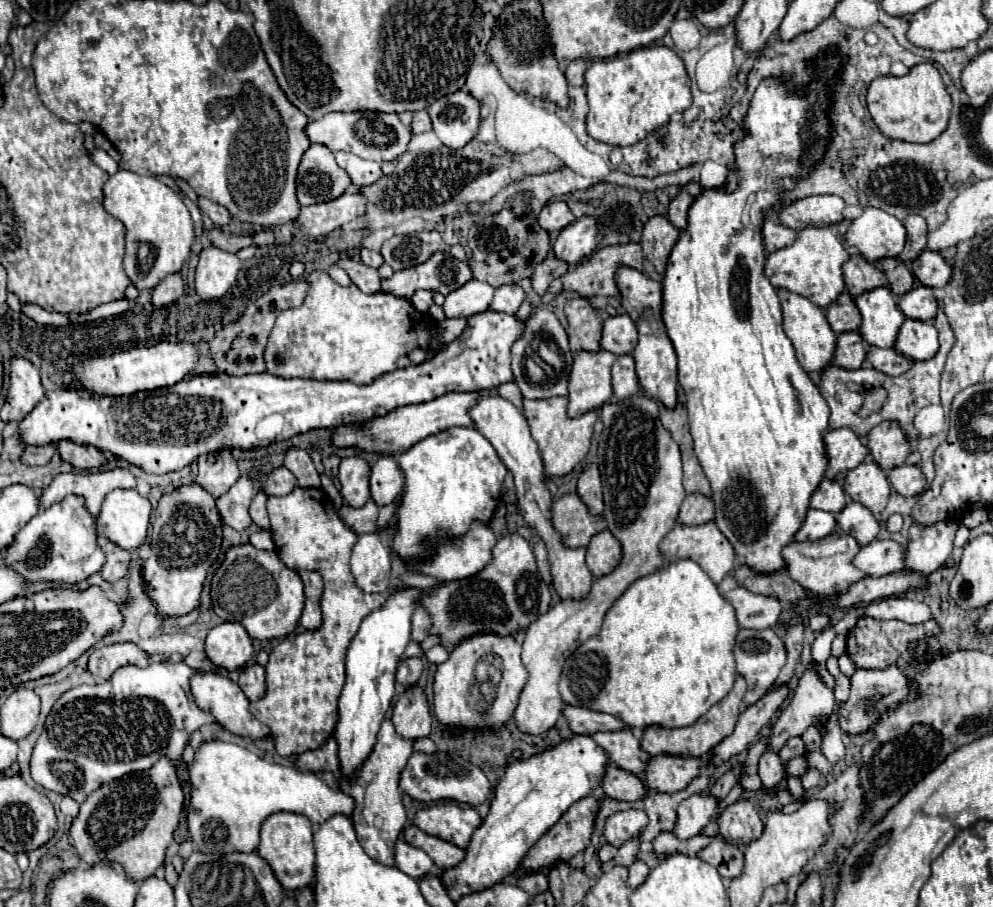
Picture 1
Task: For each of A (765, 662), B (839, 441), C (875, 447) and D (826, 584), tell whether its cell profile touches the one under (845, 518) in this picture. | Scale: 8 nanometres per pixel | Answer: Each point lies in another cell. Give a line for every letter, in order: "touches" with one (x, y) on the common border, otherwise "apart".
A: apart
B: apart
C: apart
D: touches (850, 536)

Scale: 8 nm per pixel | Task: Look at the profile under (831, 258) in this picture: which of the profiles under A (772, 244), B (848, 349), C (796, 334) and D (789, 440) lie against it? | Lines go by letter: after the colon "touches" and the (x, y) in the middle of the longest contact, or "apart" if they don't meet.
A: touches (784, 246)
B: apart
C: touches (802, 296)
D: touches (766, 275)

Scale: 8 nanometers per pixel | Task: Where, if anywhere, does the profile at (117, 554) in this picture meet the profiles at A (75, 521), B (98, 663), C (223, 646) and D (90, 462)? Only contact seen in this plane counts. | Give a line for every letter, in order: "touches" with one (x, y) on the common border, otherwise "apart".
A: touches (103, 551)
B: apart
C: apart
D: apart

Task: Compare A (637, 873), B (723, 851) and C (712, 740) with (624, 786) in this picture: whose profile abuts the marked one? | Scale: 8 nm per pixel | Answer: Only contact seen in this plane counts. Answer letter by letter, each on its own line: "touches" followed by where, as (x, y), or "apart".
A: apart
B: apart
C: apart

